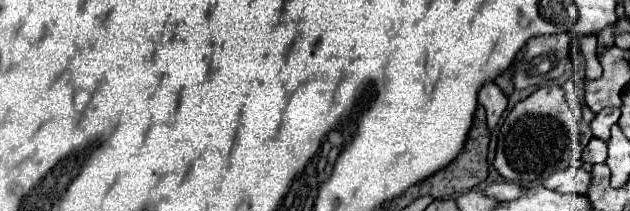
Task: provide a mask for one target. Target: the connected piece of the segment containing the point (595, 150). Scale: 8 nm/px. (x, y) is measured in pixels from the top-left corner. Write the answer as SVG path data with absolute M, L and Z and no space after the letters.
M592 138L588 142L588 146L582 150L582 162L588 162L588 164L606 162L606 142L602 142L598 138Z

